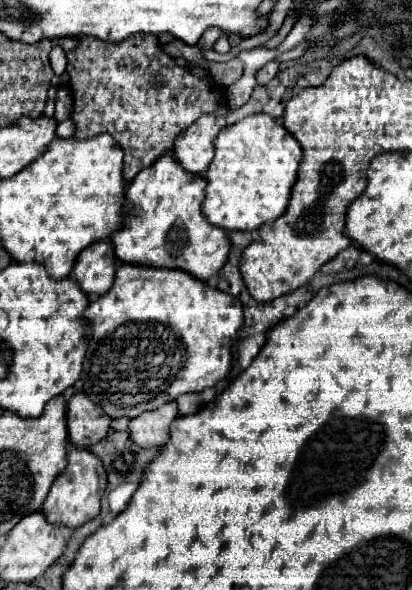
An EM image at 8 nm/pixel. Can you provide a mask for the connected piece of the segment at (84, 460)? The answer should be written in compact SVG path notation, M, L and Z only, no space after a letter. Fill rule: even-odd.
M69 447L67 473L63 471L55 479L55 483L53 483L41 511L43 511L43 515L47 515L49 523L63 523L65 527L77 529L83 523L87 523L87 521L91 521L91 519L95 519L99 515L101 495L103 495L105 487L107 487L107 473L103 469L103 463L87 449Z

